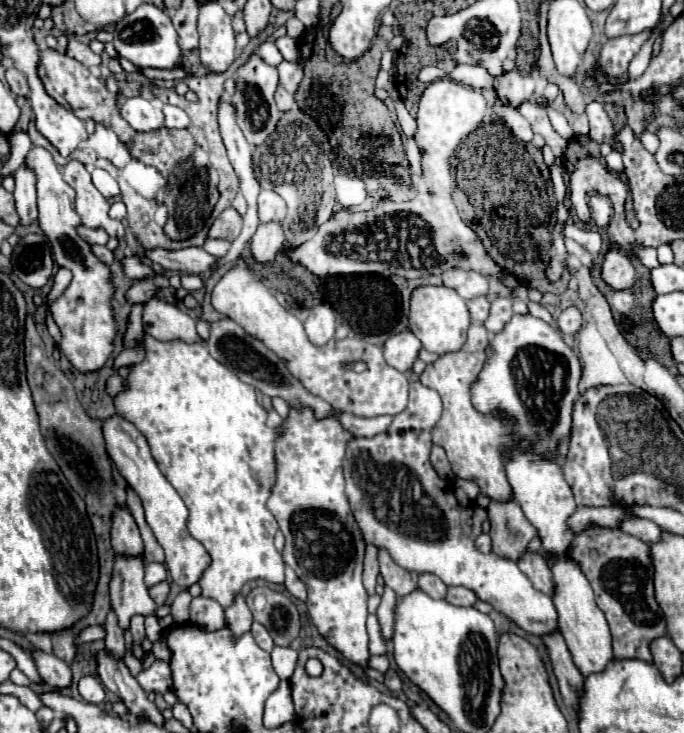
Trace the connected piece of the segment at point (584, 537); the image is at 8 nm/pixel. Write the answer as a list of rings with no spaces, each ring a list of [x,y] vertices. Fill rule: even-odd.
[[[594,527],[576,535],[568,555],[580,565],[594,589],[596,605],[606,615],[612,633],[614,657],[652,663],[650,643],[666,635],[666,619],[654,599],[654,585],[650,579],[650,545],[622,531]]]

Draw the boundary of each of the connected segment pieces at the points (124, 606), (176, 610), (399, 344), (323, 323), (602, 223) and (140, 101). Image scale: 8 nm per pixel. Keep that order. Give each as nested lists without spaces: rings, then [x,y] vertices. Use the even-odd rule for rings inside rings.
[[[116,557],[114,577],[110,581],[110,599],[118,625],[124,631],[130,629],[130,619],[134,615],[156,615],[158,605],[148,595],[148,587],[144,583],[144,563],[140,557]]]
[[[182,591],[182,593],[174,599],[174,603],[172,603],[172,617],[174,617],[176,623],[188,623],[188,621],[190,621],[190,617],[188,617],[190,601],[192,601],[192,597],[190,597],[188,591]]]
[[[404,331],[388,339],[388,343],[384,345],[384,357],[398,371],[408,371],[412,369],[420,349],[422,349],[422,343],[416,339],[416,335],[412,331]]]
[[[326,303],[316,305],[310,311],[310,317],[306,319],[304,329],[306,329],[308,339],[314,345],[318,345],[318,347],[326,345],[334,337],[334,331],[336,331],[336,317],[334,317],[332,307],[328,307]]]
[[[590,195],[588,203],[590,203],[590,211],[592,211],[592,221],[598,227],[606,227],[610,221],[610,215],[612,215],[610,199],[604,199],[602,195]]]
[[[130,97],[122,105],[122,115],[136,131],[156,131],[164,127],[164,113],[144,97]]]

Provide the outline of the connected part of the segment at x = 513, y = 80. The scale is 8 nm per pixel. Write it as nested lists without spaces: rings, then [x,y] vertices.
[[[510,71],[504,79],[496,79],[496,91],[498,97],[510,105],[518,105],[522,101],[528,101],[534,91],[534,81],[530,77],[520,77],[516,71]]]

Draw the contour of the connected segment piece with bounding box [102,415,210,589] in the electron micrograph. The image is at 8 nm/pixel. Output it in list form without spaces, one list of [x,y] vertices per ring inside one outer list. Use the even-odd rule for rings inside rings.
[[[120,415],[108,417],[102,421],[102,435],[106,441],[106,451],[108,451],[110,459],[114,461],[116,469],[128,481],[128,485],[140,495],[140,501],[144,505],[146,523],[150,525],[156,541],[160,543],[160,547],[166,553],[166,569],[170,571],[172,581],[178,583],[182,589],[192,587],[194,583],[200,581],[200,577],[208,569],[210,555],[204,549],[204,545],[188,533],[188,527],[186,527],[188,509],[186,509],[182,497],[168,483],[168,479],[160,473],[156,461],[152,459],[152,453],[150,453],[150,447],[146,443],[144,435],[132,423],[122,419]]]

